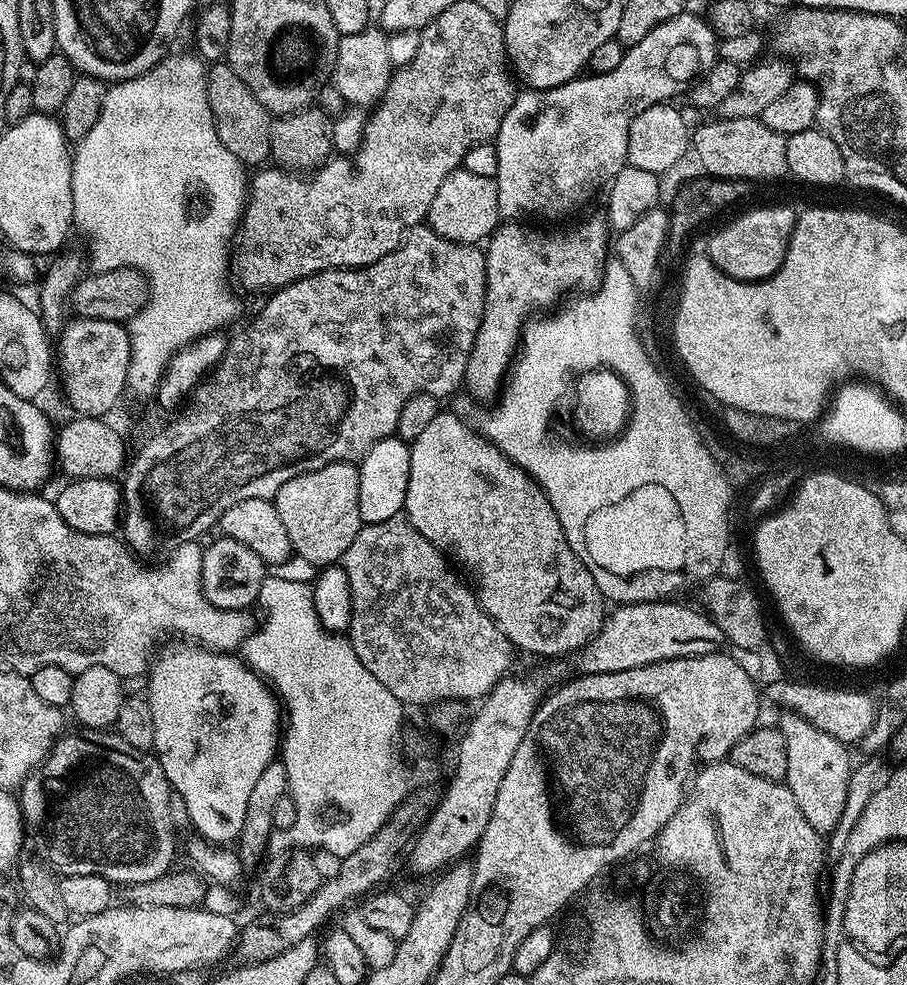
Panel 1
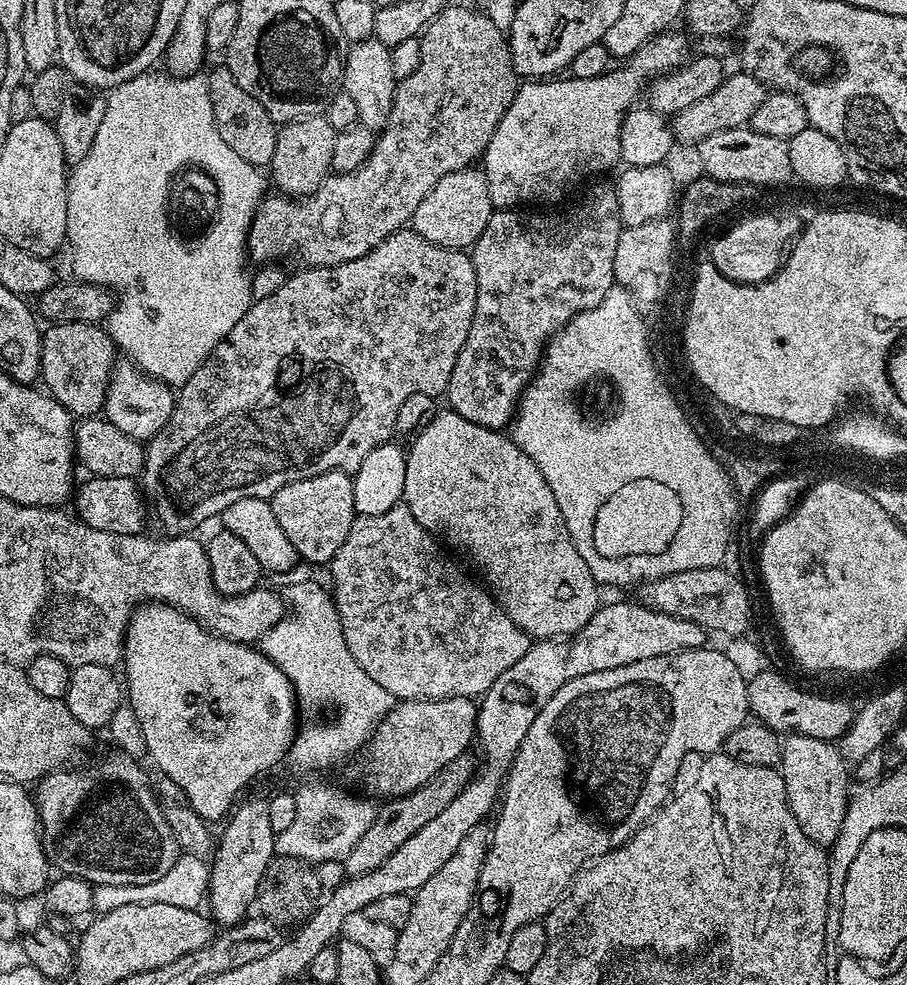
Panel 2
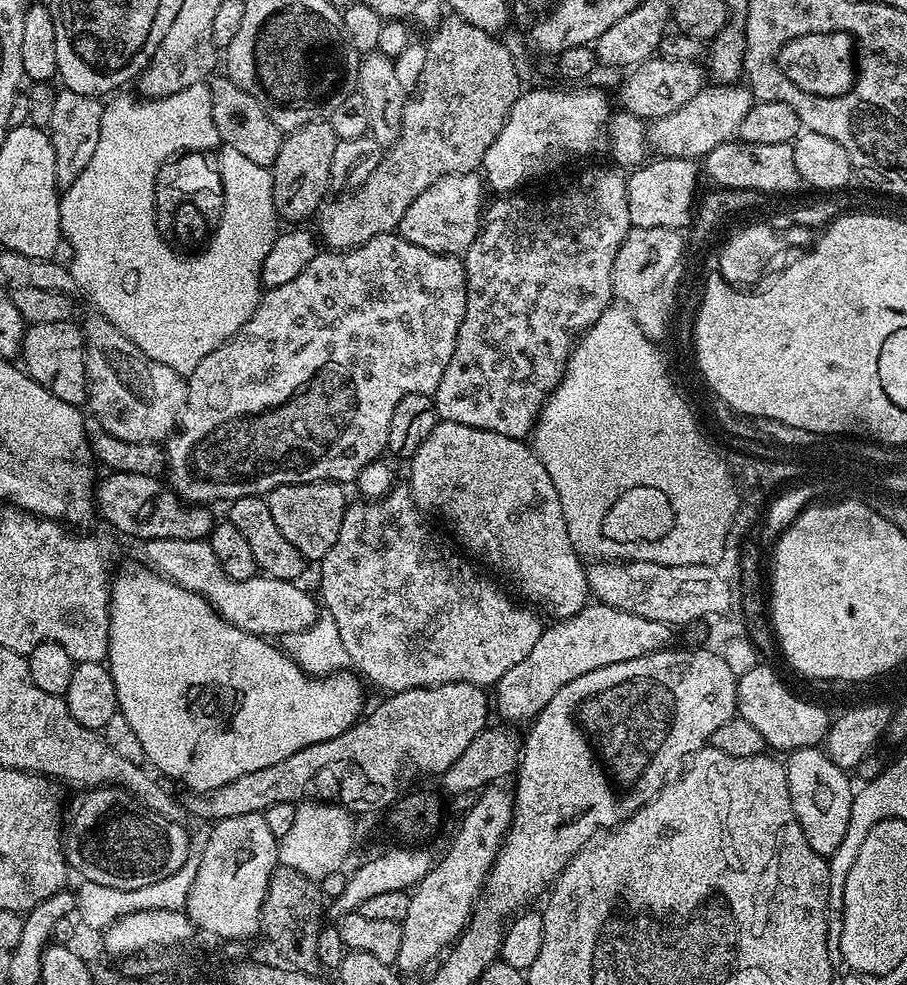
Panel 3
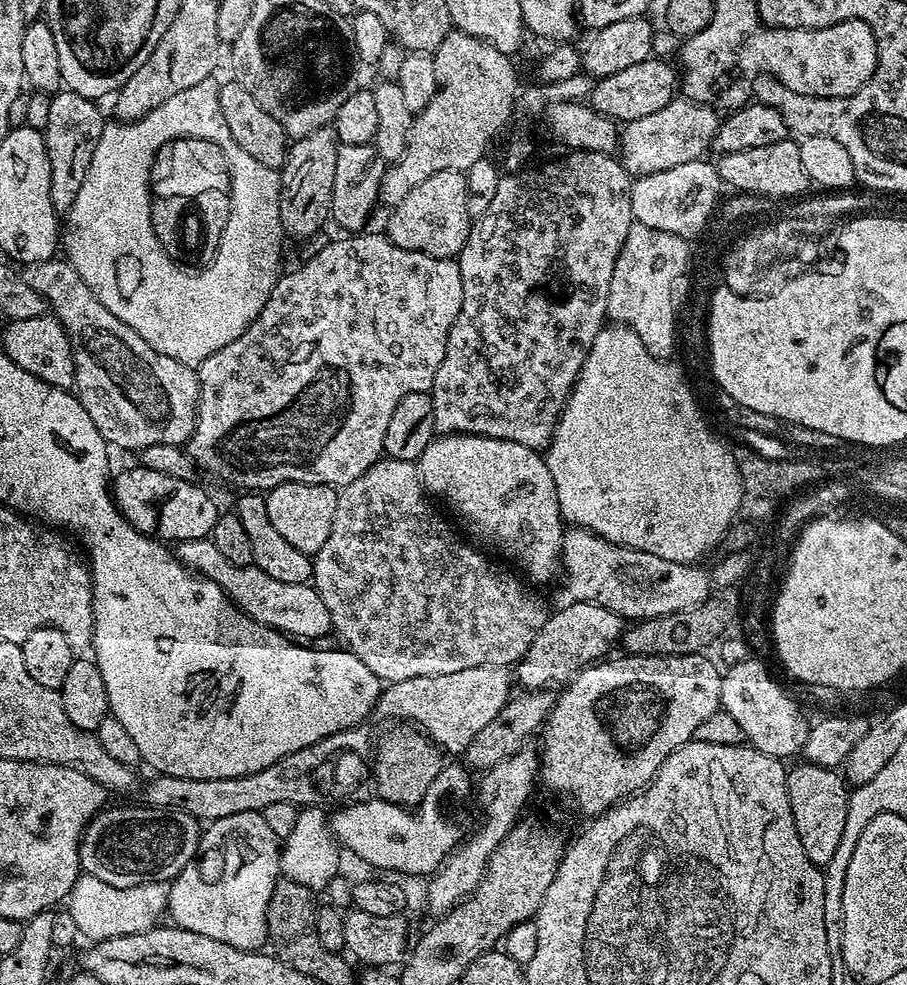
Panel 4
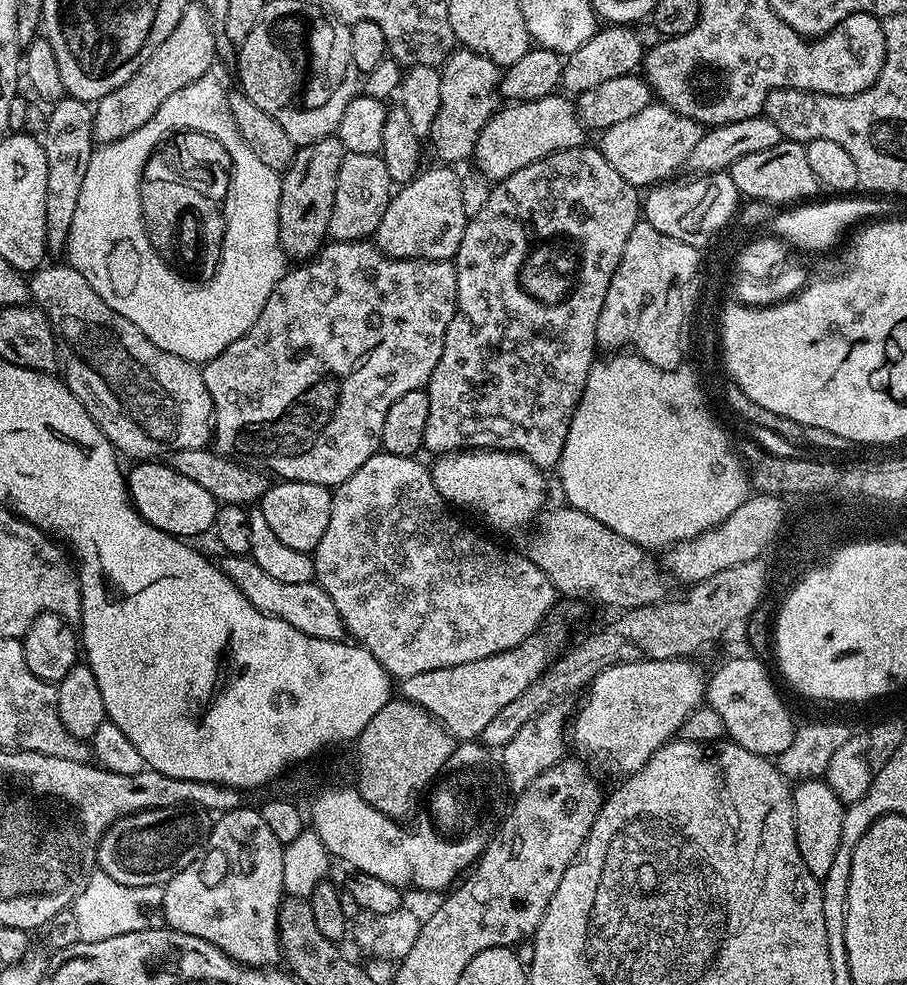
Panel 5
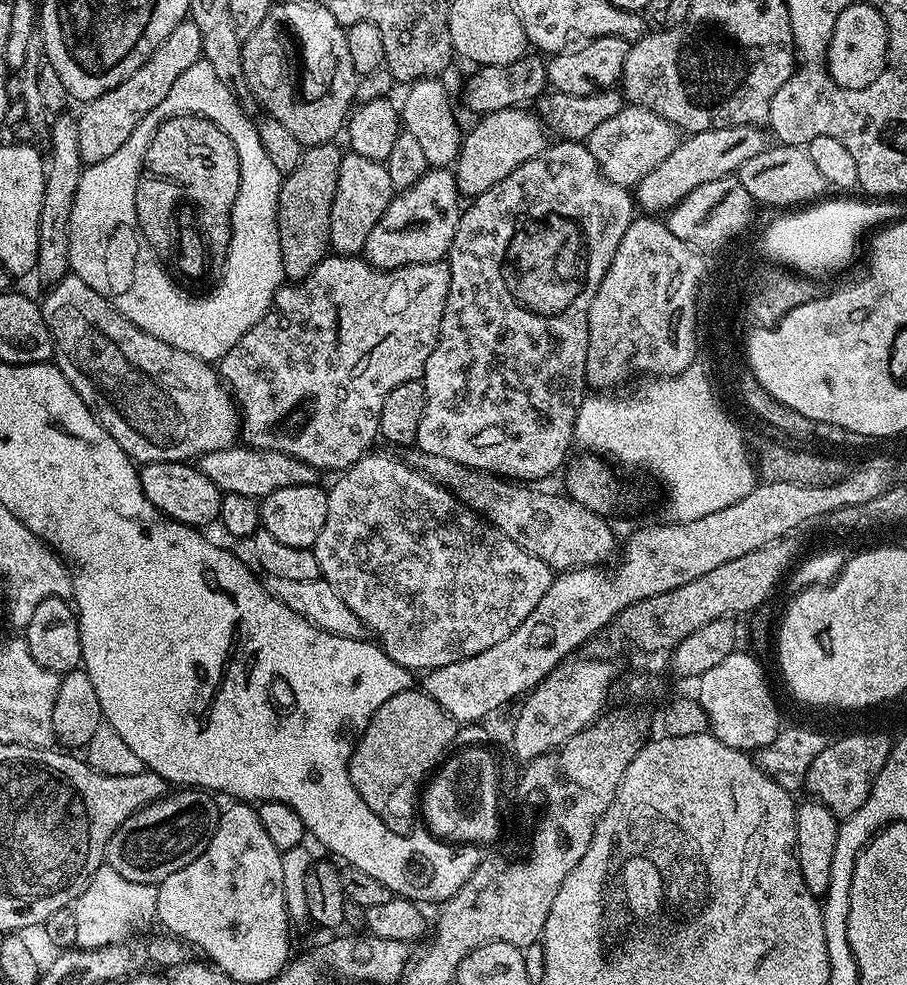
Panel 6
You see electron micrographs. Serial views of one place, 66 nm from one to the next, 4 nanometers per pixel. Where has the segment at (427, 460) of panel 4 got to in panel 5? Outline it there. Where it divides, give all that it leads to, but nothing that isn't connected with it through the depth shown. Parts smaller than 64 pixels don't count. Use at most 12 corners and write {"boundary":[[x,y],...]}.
{"boundary":[[465,450],[431,461],[449,505],[496,532],[544,504],[545,473],[520,452]]}

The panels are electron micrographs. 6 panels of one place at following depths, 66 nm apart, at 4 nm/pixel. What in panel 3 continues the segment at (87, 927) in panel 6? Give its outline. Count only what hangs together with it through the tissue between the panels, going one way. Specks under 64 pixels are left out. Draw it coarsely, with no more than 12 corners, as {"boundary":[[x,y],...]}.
{"boundary":[[191,817],[186,862],[137,890],[83,881],[77,917],[92,930],[152,909],[181,911],[213,823]]}

